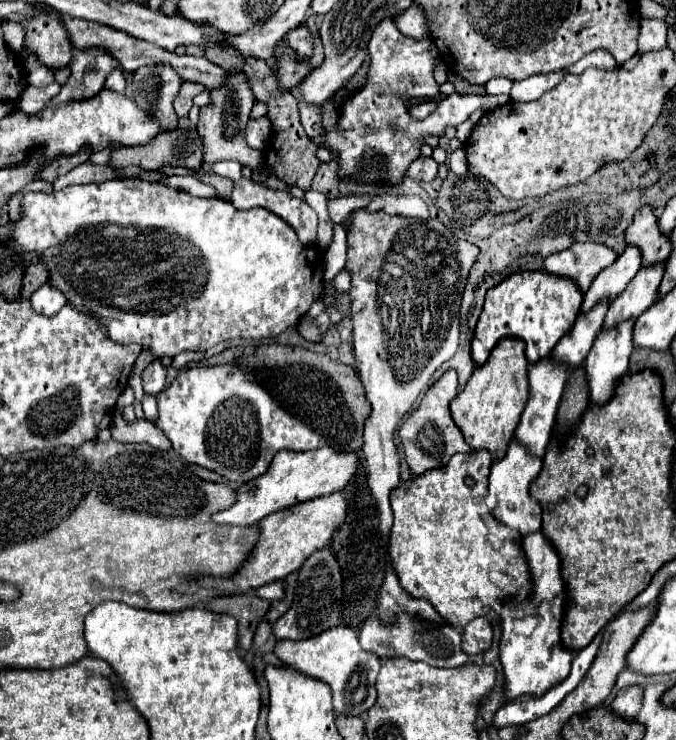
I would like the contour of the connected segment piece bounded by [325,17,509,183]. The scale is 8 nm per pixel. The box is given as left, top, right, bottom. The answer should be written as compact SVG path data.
M385 17L373 31L369 41L369 73L367 85L341 107L341 119L337 129L327 131L325 145L339 155L339 177L355 177L363 183L401 183L409 163L421 153L421 139L425 135L443 135L447 125L459 125L473 111L492 111L509 102L507 95L458 95L437 103L437 113L431 113L423 121L415 121L407 113L407 99L433 99L439 95L439 85L433 79L433 71L439 65L439 57L429 55L431 41L413 41L405 37L391 17Z

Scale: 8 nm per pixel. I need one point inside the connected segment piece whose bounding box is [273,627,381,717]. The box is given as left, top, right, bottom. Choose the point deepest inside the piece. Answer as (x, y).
(336, 657)

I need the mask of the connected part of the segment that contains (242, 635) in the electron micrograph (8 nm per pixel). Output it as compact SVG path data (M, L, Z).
M243 593L233 597L215 597L209 603L205 603L205 609L213 613L233 615L237 619L239 629L239 649L247 651L251 647L257 623L269 609L269 601L259 599L255 593Z

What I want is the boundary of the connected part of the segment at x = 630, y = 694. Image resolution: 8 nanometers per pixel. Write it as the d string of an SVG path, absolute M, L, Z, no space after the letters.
M627 687L623 691L617 693L617 697L611 703L611 711L625 719L631 721L637 717L639 709L641 709L641 699L643 699L643 689L641 687Z

